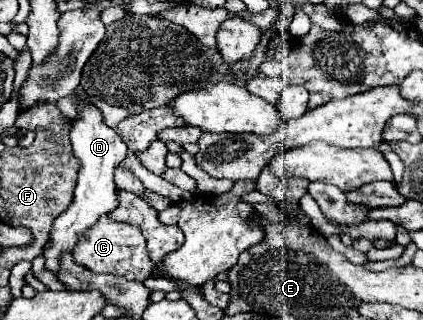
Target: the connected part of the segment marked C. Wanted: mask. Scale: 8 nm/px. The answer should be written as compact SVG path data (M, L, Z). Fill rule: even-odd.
M103 215L85 235L81 235L77 247L73 249L73 259L93 273L121 275L129 281L145 281L153 273L153 261L145 249L145 237L141 231L127 223L117 223Z

